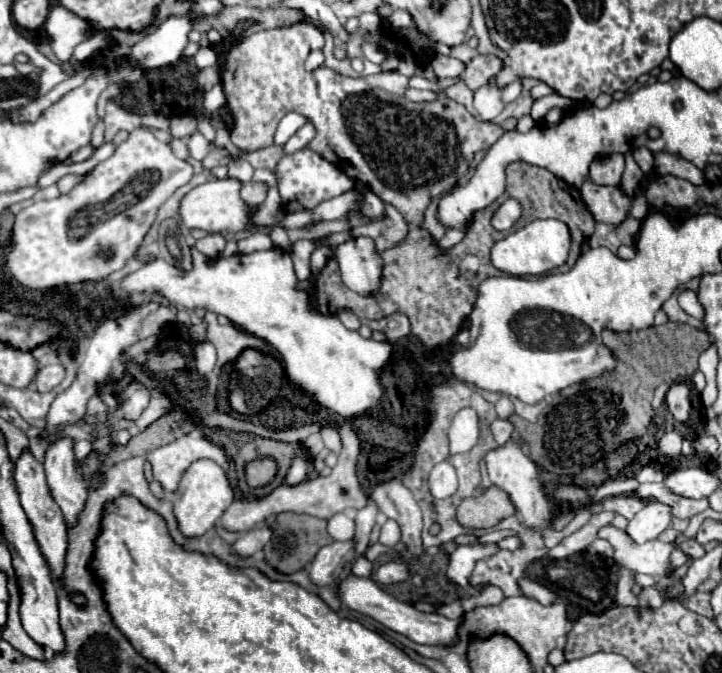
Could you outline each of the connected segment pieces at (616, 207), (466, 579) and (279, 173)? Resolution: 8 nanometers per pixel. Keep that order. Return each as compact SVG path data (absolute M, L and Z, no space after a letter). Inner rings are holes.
M585 181L581 185L581 197L595 217L595 221L601 223L621 223L629 215L631 201L625 201L625 195L617 187L609 185L597 185L593 181Z
M459 545L449 555L449 567L447 567L447 579L459 587L471 585L471 573L475 569L477 559L485 559L493 553L497 553L497 545Z
M301 149L297 153L284 156L274 173L281 199L283 199L283 209L287 213L315 207L319 201L331 199L335 195L343 195L355 185L345 173L341 173L341 169L337 169L333 163L325 161L321 155L313 153L311 149Z

